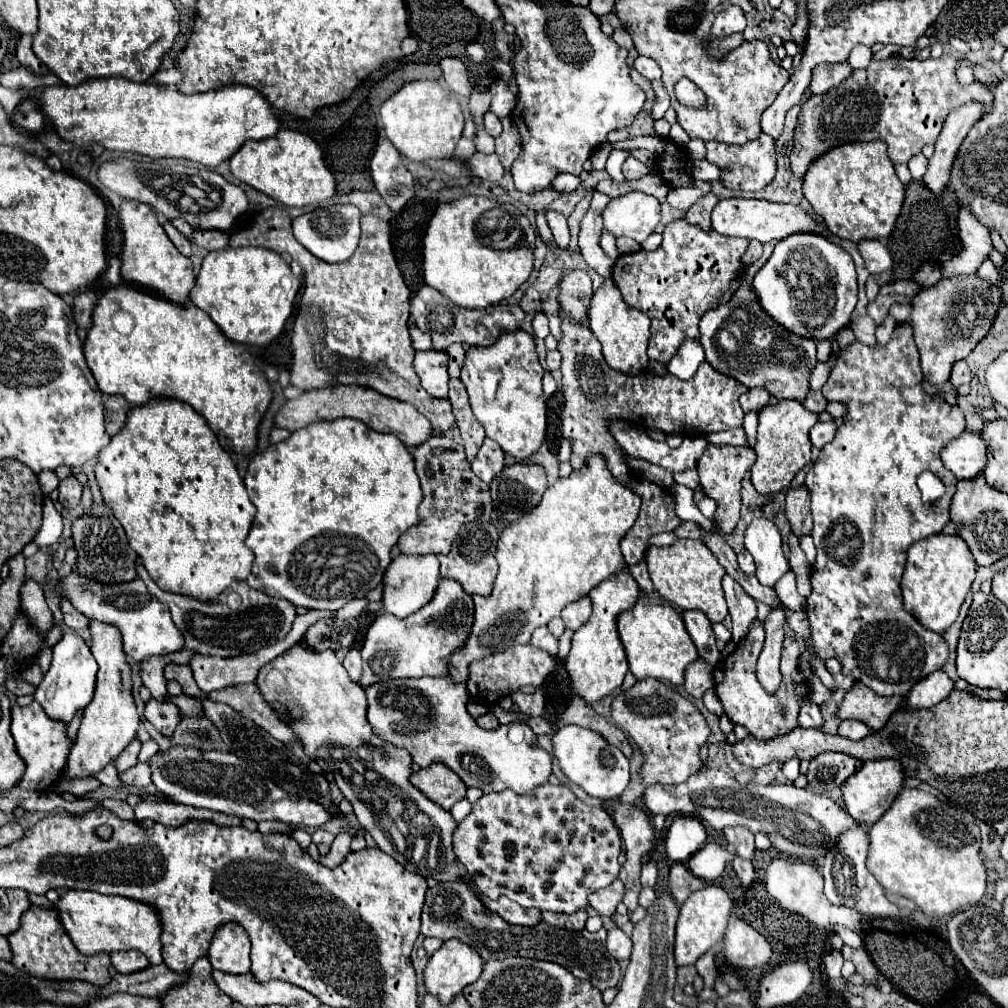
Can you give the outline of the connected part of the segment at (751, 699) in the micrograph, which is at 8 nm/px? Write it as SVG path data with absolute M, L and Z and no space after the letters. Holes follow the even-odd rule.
M755 620L753 626L749 628L749 634L737 644L737 650L715 666L715 694L721 700L723 710L733 724L747 728L749 734L757 740L773 740L777 736L791 732L797 726L799 702L809 694L809 682L805 682L803 674L799 672L801 650L799 650L797 640L785 638L785 656L789 656L789 658L785 658L785 662L787 662L785 682L791 684L791 690L779 690L775 694L765 692L763 686L759 684L759 680L755 678L755 664L761 654L763 640L765 640L765 630L759 624L759 620ZM789 660L791 660L791 666L789 666Z

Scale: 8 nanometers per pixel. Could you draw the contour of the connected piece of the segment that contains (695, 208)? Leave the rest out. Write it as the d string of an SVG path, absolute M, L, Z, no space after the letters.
M703 196L703 198L699 198L699 200L687 210L685 220L687 220L689 224L695 224L695 226L703 228L703 230L707 232L707 228L711 228L709 216L711 216L711 210L713 210L713 206L715 206L717 202L719 202L717 196Z

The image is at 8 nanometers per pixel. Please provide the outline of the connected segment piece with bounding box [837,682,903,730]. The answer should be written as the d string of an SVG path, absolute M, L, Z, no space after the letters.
M855 682L851 690L847 690L843 702L839 704L837 716L841 720L847 718L861 720L869 724L873 730L879 730L901 704L903 704L901 696L879 696L865 688L863 684Z

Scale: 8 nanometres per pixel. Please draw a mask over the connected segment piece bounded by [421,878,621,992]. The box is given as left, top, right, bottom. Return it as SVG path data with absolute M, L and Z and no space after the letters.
M463 878L453 880L453 882L441 882L435 888L427 890L423 914L421 914L421 934L435 936L439 940L457 938L465 942L467 946L471 946L483 960L523 956L523 958L539 958L539 960L557 962L565 966L567 970L571 970L577 978L589 980L601 992L611 986L617 986L621 980L619 962L605 948L605 936L607 936L605 928L591 934L587 930L569 932L563 928L553 928L545 922L539 922L537 926L531 926L531 928L507 924L499 914L487 912L475 888L467 884Z

